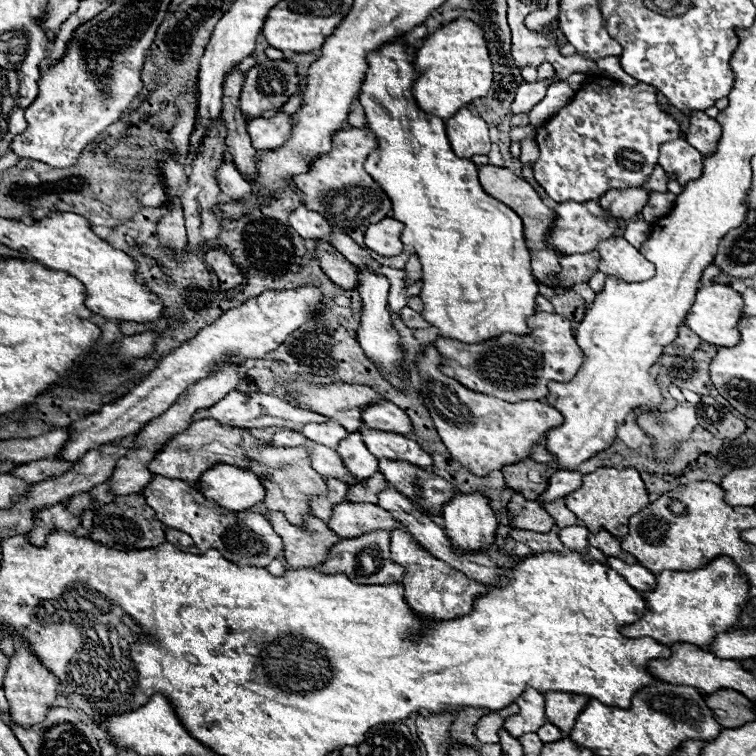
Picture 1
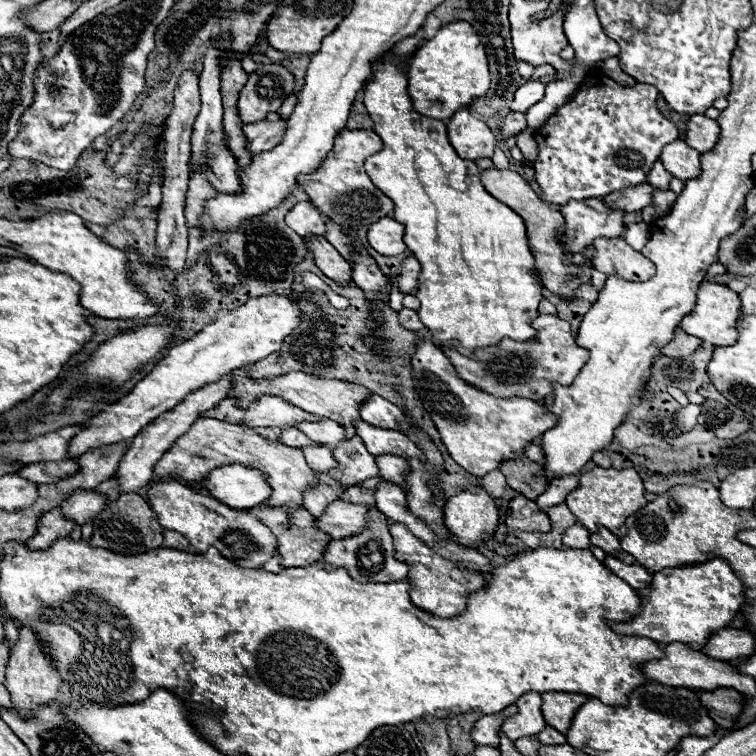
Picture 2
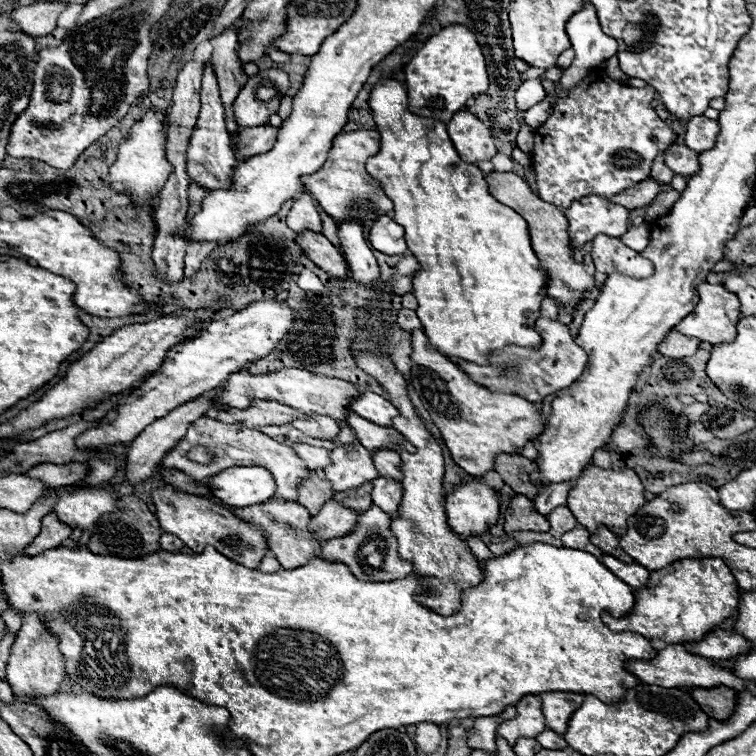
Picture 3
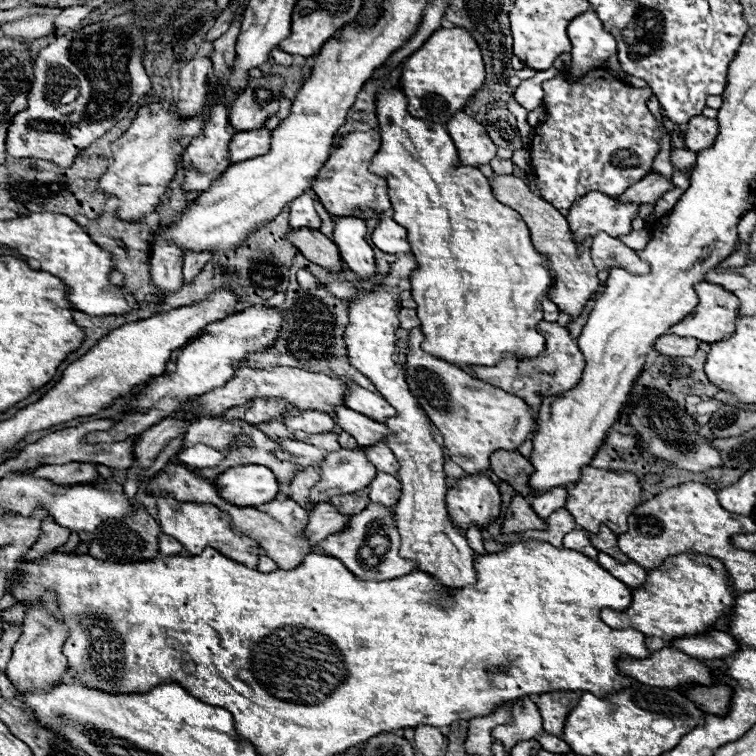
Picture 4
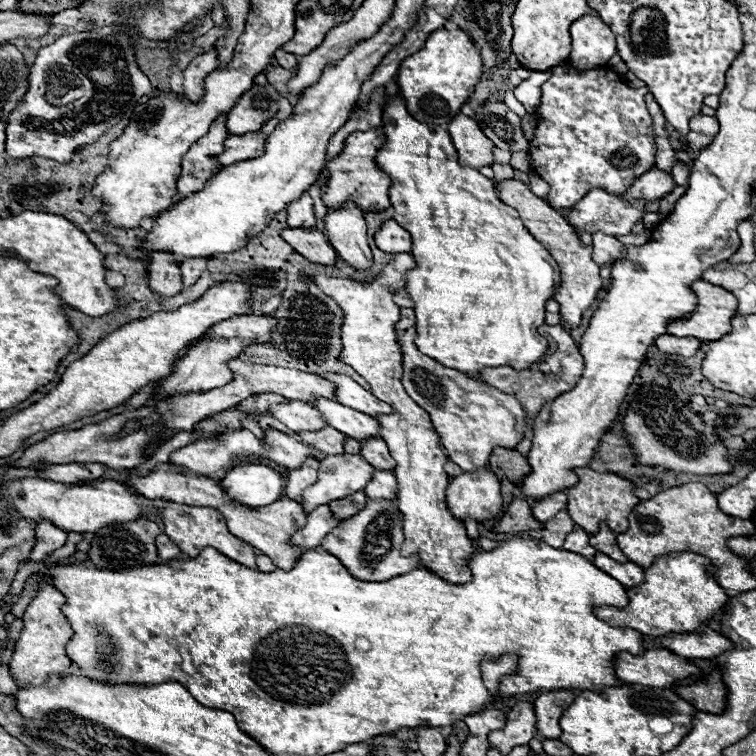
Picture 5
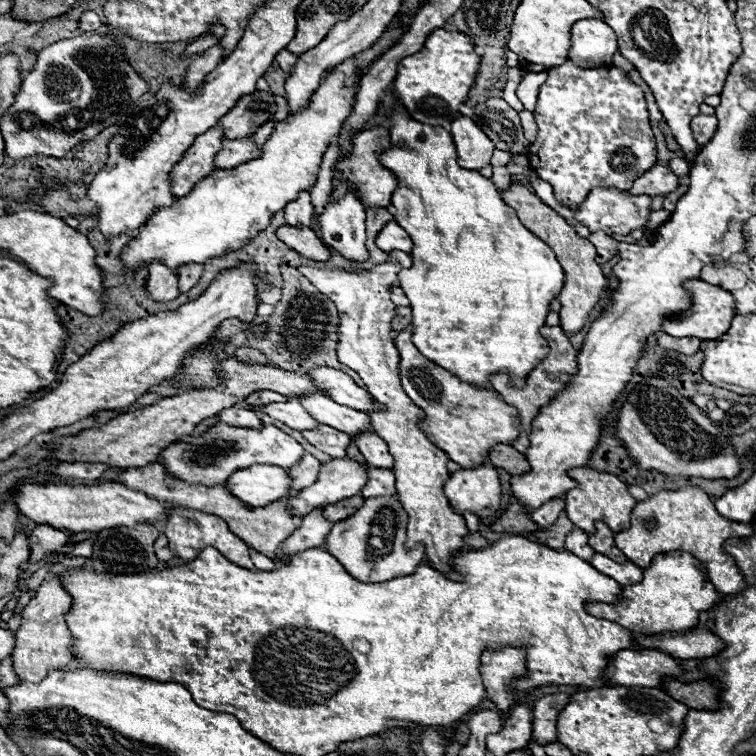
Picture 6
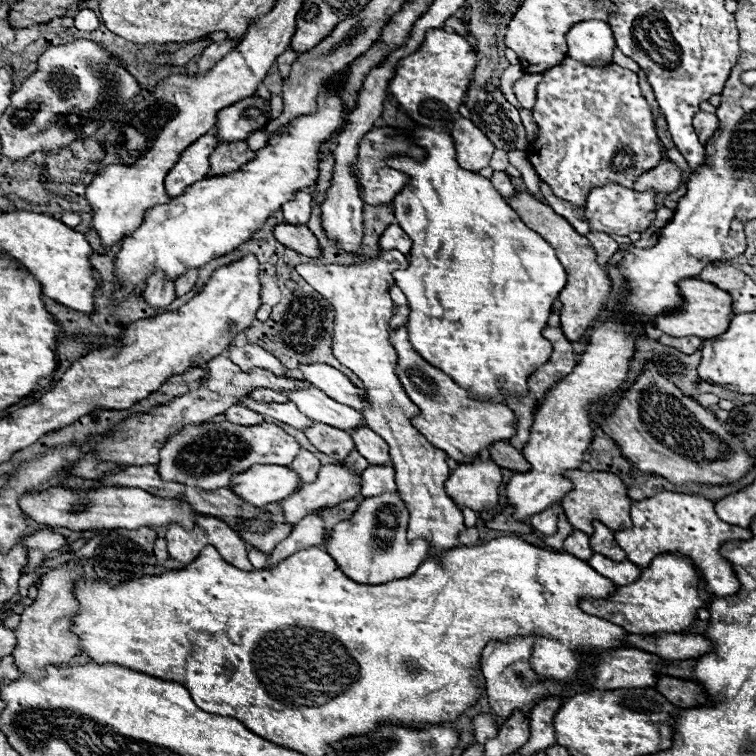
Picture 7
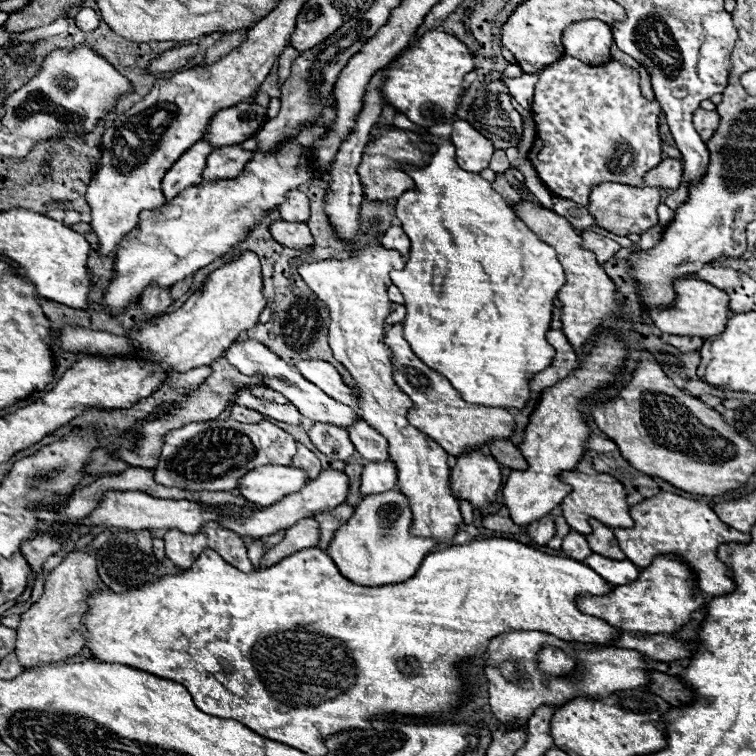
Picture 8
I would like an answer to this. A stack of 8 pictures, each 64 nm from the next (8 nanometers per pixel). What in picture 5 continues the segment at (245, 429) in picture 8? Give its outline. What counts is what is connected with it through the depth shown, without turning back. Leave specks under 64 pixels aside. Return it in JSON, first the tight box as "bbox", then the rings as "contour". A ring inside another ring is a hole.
{"bbox":[170,430,310,480],"contour":[[[224,430],[224,432],[216,434],[214,438],[196,440],[188,446],[174,450],[170,454],[170,464],[176,468],[182,468],[182,470],[188,470],[188,472],[196,472],[200,476],[222,480],[226,476],[226,472],[230,472],[232,468],[248,464],[248,462],[256,462],[262,458],[266,458],[286,470],[294,470],[294,468],[300,468],[308,456],[310,456],[310,450],[304,444],[300,444],[298,440],[294,440],[278,430],[266,430],[262,438],[254,436],[250,430]]]}

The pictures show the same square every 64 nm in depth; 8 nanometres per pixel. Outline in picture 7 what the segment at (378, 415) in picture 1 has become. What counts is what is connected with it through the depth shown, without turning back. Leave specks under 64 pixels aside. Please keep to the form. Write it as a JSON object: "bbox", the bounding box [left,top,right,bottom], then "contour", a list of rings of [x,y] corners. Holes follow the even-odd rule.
{"bbox":[300,364,366,410],"contour":[[[300,364],[300,370],[304,374],[304,380],[312,382],[316,388],[326,392],[330,398],[334,398],[354,410],[366,408],[364,390],[356,388],[340,370],[336,370],[328,364]]]}

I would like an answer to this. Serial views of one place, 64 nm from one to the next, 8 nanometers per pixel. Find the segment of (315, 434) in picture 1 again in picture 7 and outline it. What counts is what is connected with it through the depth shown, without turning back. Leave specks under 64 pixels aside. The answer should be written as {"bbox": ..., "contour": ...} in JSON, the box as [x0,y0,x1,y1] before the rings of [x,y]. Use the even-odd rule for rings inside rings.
{"bbox":[242,396,312,430],"contour":[[[246,396],[246,398],[242,400],[242,404],[244,404],[246,408],[250,408],[250,410],[262,414],[262,416],[270,416],[270,418],[280,420],[280,422],[284,422],[284,424],[290,424],[292,428],[298,428],[298,430],[304,430],[304,428],[308,428],[308,426],[312,424],[312,420],[306,418],[306,416],[296,408],[294,402],[286,402],[286,404],[256,402],[254,398]]]}

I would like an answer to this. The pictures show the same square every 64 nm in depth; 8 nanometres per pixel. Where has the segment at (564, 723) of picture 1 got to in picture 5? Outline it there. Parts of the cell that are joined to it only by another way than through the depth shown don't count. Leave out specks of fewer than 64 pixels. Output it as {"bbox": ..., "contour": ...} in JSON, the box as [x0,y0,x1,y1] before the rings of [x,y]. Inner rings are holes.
{"bbox":[534,692,574,740],"contour":[[[548,692],[540,694],[538,700],[534,702],[534,712],[536,712],[536,728],[540,738],[556,740],[560,738],[560,716],[562,712],[574,702],[572,692]]]}

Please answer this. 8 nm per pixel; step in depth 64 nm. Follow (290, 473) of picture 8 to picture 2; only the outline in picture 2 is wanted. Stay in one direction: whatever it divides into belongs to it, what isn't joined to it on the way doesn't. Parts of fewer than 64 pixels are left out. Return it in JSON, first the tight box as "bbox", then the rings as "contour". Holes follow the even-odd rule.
{"bbox":[204,464,272,510],"contour":[[[238,464],[212,470],[204,480],[204,490],[234,510],[246,510],[264,504],[272,494],[264,472]]]}

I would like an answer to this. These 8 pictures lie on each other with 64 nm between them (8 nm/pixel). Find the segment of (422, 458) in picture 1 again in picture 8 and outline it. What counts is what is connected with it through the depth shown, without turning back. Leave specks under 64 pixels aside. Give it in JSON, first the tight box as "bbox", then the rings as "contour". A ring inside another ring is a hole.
{"bbox":[224,340,358,426],"contour":[[[246,340],[246,342],[234,342],[226,352],[224,358],[238,368],[244,376],[262,376],[262,384],[284,394],[298,410],[302,416],[314,420],[314,422],[326,422],[326,424],[338,424],[338,426],[350,426],[354,424],[354,420],[358,418],[358,414],[346,406],[336,402],[334,398],[326,396],[320,388],[316,388],[314,384],[310,384],[306,378],[302,378],[302,374],[298,370],[294,370],[292,366],[288,366],[284,360],[280,360],[274,352],[270,352],[262,342],[258,340]]]}

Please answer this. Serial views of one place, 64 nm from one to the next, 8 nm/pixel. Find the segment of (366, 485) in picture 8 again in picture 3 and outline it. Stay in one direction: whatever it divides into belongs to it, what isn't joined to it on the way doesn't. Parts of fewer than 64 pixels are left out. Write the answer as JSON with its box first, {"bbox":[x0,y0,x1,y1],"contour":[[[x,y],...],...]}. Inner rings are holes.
{"bbox":[372,476,402,518],"contour":[[[378,476],[378,480],[372,480],[372,502],[378,504],[386,514],[390,514],[392,518],[396,518],[398,514],[398,506],[402,500],[402,486],[398,480],[386,478],[386,476]]]}

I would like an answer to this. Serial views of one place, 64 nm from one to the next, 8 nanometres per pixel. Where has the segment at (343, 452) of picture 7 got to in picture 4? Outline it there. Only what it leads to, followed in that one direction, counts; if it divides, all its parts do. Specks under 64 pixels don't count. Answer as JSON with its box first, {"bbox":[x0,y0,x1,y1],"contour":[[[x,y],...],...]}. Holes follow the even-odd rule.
{"bbox":[294,430,340,452],"contour":[[[296,430],[294,432],[294,438],[296,440],[302,440],[302,442],[308,442],[312,446],[318,446],[326,452],[338,452],[340,450],[340,444],[338,444],[338,432],[324,432],[324,434],[306,434],[306,432],[300,432]]]}

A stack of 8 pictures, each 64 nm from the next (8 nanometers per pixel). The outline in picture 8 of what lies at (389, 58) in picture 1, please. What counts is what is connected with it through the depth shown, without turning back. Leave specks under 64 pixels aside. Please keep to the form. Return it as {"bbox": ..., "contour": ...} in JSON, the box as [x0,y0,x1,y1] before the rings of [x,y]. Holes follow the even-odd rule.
{"bbox":[390,134,564,410],"contour":[[[424,134],[428,142],[434,142],[438,146],[436,154],[432,156],[432,160],[428,162],[426,168],[414,168],[414,166],[406,166],[404,170],[408,172],[408,176],[414,180],[414,188],[410,188],[408,192],[404,192],[398,202],[396,202],[396,216],[402,222],[404,232],[408,234],[408,238],[412,240],[412,248],[406,260],[406,266],[402,272],[390,272],[392,282],[400,288],[400,292],[404,294],[406,300],[406,320],[404,320],[404,338],[410,344],[412,352],[430,368],[434,368],[436,372],[440,372],[442,376],[446,376],[450,380],[450,384],[458,390],[458,394],[462,396],[462,400],[466,400],[468,404],[482,404],[482,406],[498,406],[498,408],[514,408],[514,410],[522,410],[524,404],[530,398],[530,380],[534,374],[538,374],[540,370],[548,368],[554,360],[554,348],[546,342],[546,332],[550,330],[550,322],[552,322],[552,308],[554,308],[554,298],[560,290],[560,286],[564,284],[564,270],[556,258],[556,252],[552,246],[548,246],[546,242],[542,242],[532,230],[526,228],[526,224],[514,214],[512,206],[498,194],[492,190],[490,182],[484,180],[478,174],[466,172],[456,164],[456,154],[454,154],[454,146],[450,140],[446,138],[438,138],[432,134]]]}

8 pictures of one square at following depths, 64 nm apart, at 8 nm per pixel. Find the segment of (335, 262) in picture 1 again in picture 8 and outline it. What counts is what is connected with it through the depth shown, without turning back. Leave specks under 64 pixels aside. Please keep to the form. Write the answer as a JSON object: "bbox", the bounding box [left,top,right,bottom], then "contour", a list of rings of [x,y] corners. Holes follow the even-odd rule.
{"bbox":[270,220,314,250],"contour":[[[276,220],[270,226],[270,234],[282,246],[296,248],[296,250],[308,250],[314,244],[312,234],[304,222],[302,224],[286,224],[284,220]]]}

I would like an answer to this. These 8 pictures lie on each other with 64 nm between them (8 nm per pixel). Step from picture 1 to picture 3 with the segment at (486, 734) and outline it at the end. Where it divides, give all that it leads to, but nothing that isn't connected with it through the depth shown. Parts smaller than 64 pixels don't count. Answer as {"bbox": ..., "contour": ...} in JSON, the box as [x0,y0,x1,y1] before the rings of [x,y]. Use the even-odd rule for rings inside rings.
{"bbox":[468,706,516,752],"contour":[[[508,706],[506,710],[502,710],[502,714],[494,714],[494,716],[482,716],[474,720],[474,726],[468,732],[468,746],[472,750],[484,750],[484,752],[494,752],[496,750],[496,728],[506,722],[512,720],[516,716],[514,706]]]}

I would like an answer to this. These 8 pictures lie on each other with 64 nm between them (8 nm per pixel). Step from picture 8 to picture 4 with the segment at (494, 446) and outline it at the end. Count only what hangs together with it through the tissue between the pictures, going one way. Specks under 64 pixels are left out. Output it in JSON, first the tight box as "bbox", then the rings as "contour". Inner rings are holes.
{"bbox":[490,450,534,496],"contour":[[[496,450],[490,456],[490,468],[500,480],[506,480],[520,494],[524,496],[532,494],[532,490],[528,488],[528,476],[534,472],[534,468],[530,460],[524,458],[522,454],[508,452],[508,450]]]}

